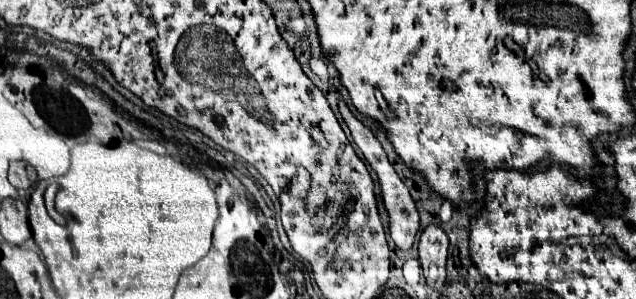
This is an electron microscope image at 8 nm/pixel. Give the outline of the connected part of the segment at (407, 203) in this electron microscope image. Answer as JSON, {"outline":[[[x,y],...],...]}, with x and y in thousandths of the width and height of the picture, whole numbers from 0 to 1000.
{"outline":[[[596,602],[599,662],[612,716],[612,783],[624,829],[643,836],[659,776],[653,676],[631,602]]]}

